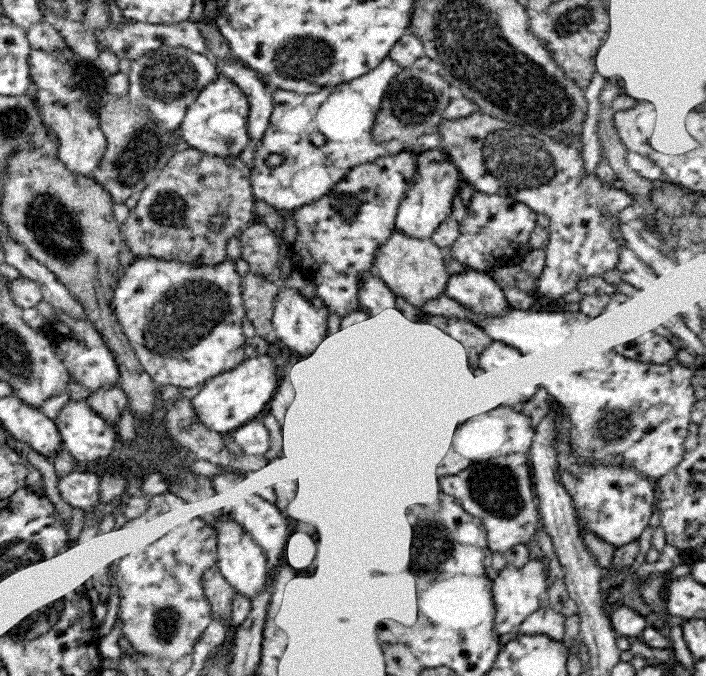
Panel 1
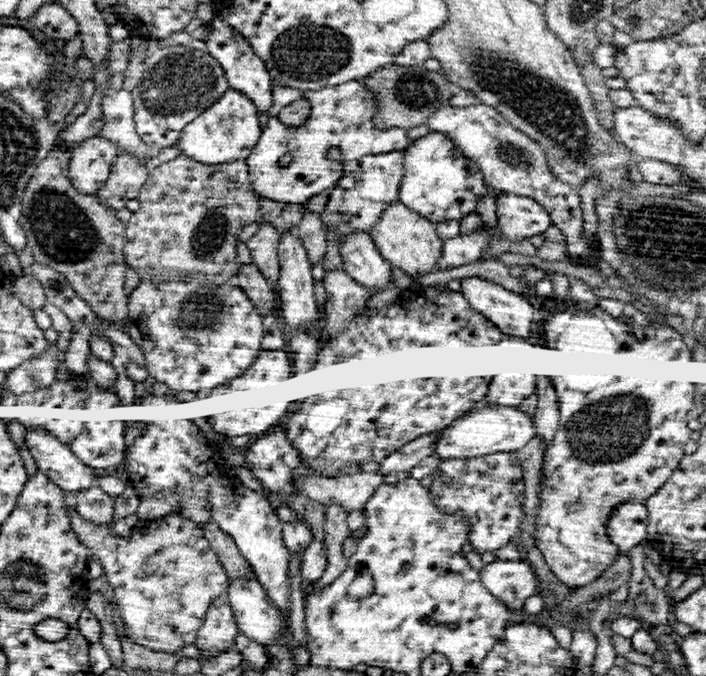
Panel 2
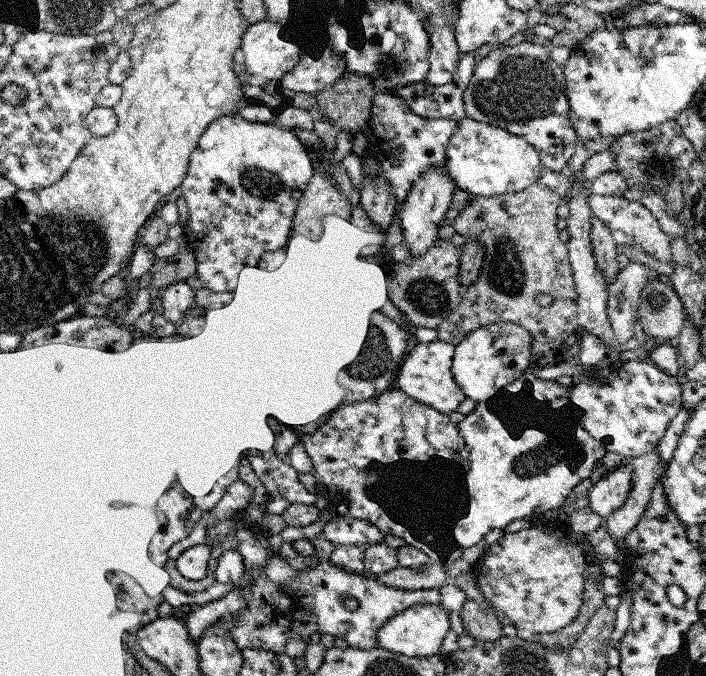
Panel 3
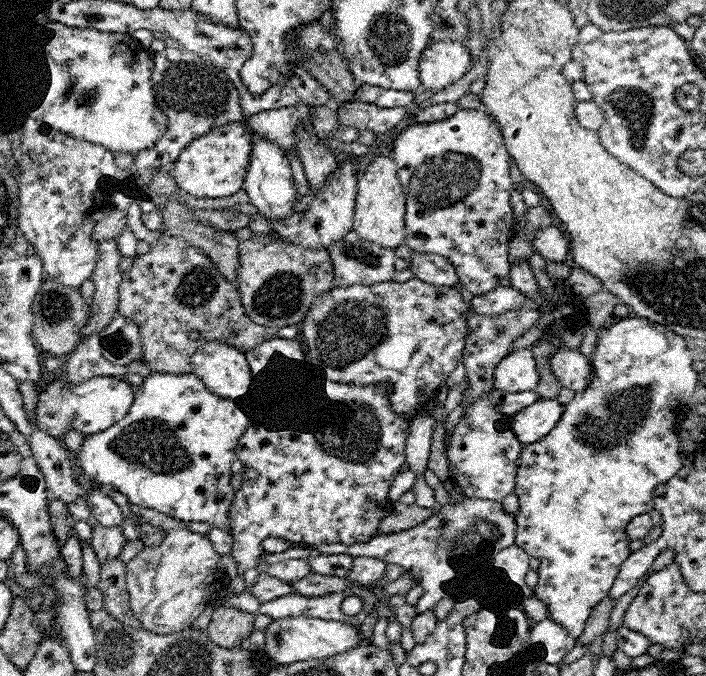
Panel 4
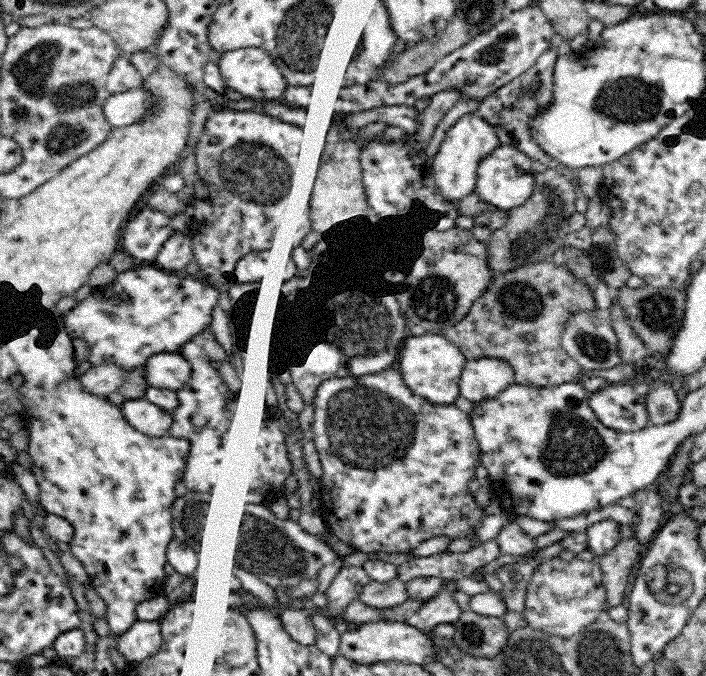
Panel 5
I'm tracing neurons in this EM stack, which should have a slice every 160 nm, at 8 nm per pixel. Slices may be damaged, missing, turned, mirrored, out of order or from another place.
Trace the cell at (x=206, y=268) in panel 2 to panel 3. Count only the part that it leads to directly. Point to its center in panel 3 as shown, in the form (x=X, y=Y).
(x=524, y=258)

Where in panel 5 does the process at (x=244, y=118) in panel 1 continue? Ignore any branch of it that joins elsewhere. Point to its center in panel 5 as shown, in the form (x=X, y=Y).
(x=507, y=179)

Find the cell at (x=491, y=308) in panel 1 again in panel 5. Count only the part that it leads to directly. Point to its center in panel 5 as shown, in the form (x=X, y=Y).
(x=102, y=381)

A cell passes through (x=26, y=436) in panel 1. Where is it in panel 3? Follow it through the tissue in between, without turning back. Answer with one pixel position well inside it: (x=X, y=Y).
(x=607, y=496)

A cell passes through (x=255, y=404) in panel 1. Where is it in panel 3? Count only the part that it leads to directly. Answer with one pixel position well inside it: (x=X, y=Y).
(x=428, y=376)

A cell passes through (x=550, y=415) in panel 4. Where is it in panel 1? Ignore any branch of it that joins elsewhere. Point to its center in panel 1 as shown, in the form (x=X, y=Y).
(x=494, y=432)

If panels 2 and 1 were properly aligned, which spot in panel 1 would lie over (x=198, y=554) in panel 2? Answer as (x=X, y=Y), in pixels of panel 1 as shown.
(x=199, y=544)

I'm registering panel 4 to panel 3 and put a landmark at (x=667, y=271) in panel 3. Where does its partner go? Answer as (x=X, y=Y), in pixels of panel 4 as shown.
(x=38, y=271)

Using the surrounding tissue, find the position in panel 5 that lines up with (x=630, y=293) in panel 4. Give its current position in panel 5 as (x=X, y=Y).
(x=59, y=289)

